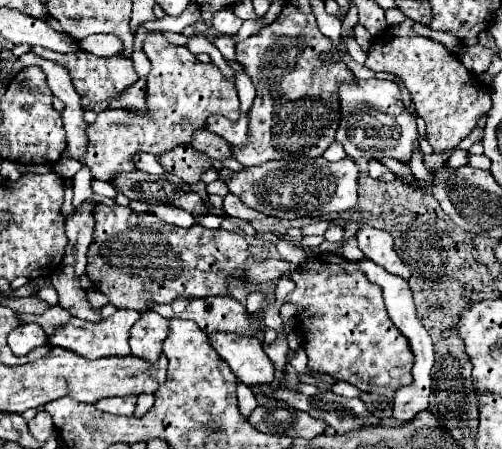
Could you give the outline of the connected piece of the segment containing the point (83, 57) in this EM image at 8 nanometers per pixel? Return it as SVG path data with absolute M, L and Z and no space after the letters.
M33 47L31 51L35 55L39 55L39 57L51 59L51 61L67 67L69 73L71 73L71 77L73 77L73 85L75 85L77 93L83 95L83 97L89 97L93 103L111 99L111 97L119 95L119 91L123 91L125 87L129 87L129 85L133 85L137 81L133 59L127 59L123 55L97 57L93 53L87 53L87 51L79 51L79 53L55 53L55 51L47 51L43 47Z

